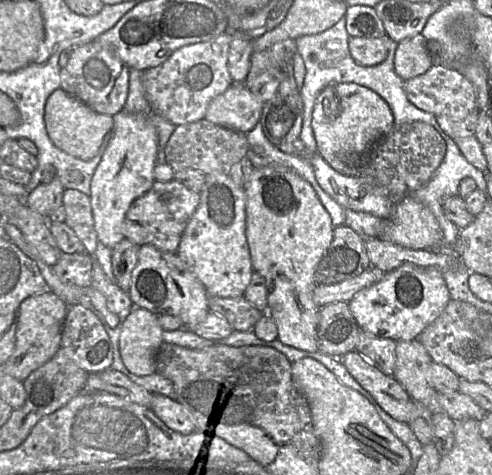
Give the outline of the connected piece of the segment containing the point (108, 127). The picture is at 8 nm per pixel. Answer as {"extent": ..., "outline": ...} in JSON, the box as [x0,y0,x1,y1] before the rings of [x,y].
{"extent":[45,88,114,161],"outline":[[[59,88],[46,102],[45,124],[48,136],[56,147],[76,158],[88,161],[97,155],[105,136],[112,132],[114,120],[112,116],[96,112],[75,96]]]}

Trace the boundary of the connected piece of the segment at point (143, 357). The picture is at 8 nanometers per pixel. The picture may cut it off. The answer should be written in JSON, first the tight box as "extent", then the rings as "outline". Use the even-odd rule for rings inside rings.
{"extent":[120,307,163,376],"outline":[[[141,307],[133,308],[124,322],[120,335],[120,354],[129,371],[141,376],[150,375],[156,371],[156,355],[163,343],[163,331],[158,315]]]}

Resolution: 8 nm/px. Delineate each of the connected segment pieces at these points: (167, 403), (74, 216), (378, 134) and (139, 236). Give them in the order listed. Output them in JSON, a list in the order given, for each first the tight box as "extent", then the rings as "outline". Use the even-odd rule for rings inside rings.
[{"extent":[151,394,195,435],"outline":[[[154,394],[151,410],[173,431],[186,435],[195,429],[192,416],[175,399],[161,394]]]},{"extent":[63,190,98,256],"outline":[[[75,190],[64,191],[63,205],[66,210],[66,223],[73,229],[84,244],[86,252],[93,256],[98,246],[98,236],[90,196]]]},{"extent":[312,83,395,177],"outline":[[[331,83],[318,95],[312,113],[317,152],[339,173],[357,177],[364,171],[364,159],[371,148],[395,126],[386,101],[374,91],[355,83]]]},{"extent":[123,180,199,253],"outline":[[[178,180],[155,181],[151,189],[130,206],[123,223],[123,234],[139,246],[152,245],[163,252],[177,253],[185,228],[199,202],[199,193]]]}]

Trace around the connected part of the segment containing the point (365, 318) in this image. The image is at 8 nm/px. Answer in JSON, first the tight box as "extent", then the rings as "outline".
{"extent":[349,265,450,342],"outline":[[[403,265],[385,273],[379,282],[358,292],[349,301],[349,307],[361,330],[397,342],[418,338],[441,314],[450,299],[443,274],[439,271]]]}

